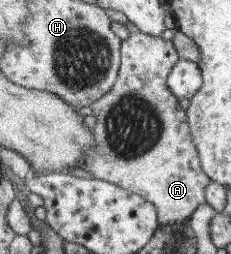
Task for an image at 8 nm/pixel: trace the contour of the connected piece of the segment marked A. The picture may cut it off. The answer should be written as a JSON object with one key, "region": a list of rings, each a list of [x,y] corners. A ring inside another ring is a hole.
{"region":[[[139,31],[138,34],[132,34],[128,39],[125,39],[122,42],[122,66],[118,74],[118,80],[105,96],[102,96],[91,106],[91,109],[93,110],[92,114],[97,118],[97,124],[94,128],[96,141],[98,142],[97,146],[95,146],[93,152],[89,152],[89,154],[87,154],[87,156],[85,156],[85,158],[83,158],[83,160],[81,160],[76,166],[90,173],[95,179],[106,180],[118,184],[119,186],[126,188],[132,194],[141,195],[149,202],[152,202],[155,205],[158,221],[161,227],[164,227],[165,225],[172,227],[181,226],[183,223],[188,225],[193,213],[204,203],[203,190],[205,190],[205,188],[207,188],[213,181],[202,165],[199,149],[194,141],[194,136],[192,135],[188,112],[179,107],[179,99],[175,96],[174,91],[170,89],[168,83],[169,75],[179,61],[180,59],[179,56],[177,56],[177,50],[175,50],[172,41],[163,40],[163,38],[144,33],[143,31]]]}

